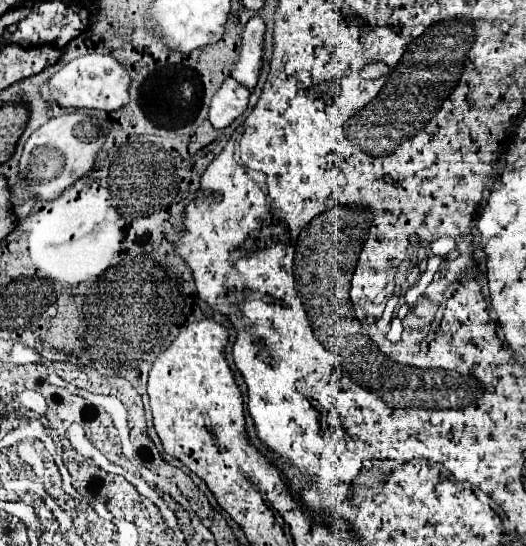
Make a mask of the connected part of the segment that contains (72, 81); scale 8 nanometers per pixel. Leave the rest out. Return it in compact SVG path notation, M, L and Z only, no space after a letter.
M86 54L64 64L64 68L52 76L52 82L46 80L40 86L40 96L46 102L56 102L62 108L78 108L78 110L88 108L88 110L112 112L126 104L128 86L130 86L130 76L126 76L122 64L118 64L112 56Z

